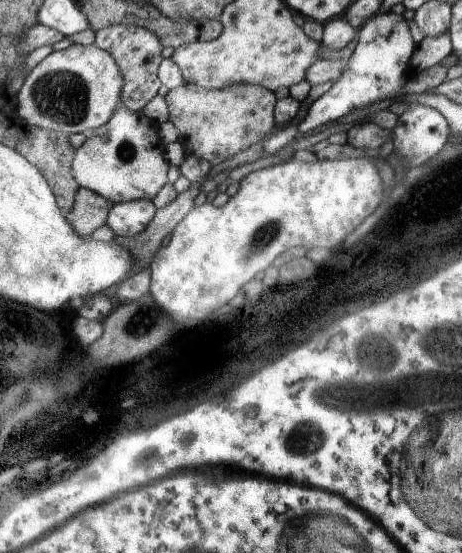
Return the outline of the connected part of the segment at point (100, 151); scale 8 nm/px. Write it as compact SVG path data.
M119 107L76 149L72 174L79 188L85 188L112 204L129 200L152 200L166 183L168 163L162 157L165 144L158 136L158 126L130 109Z

